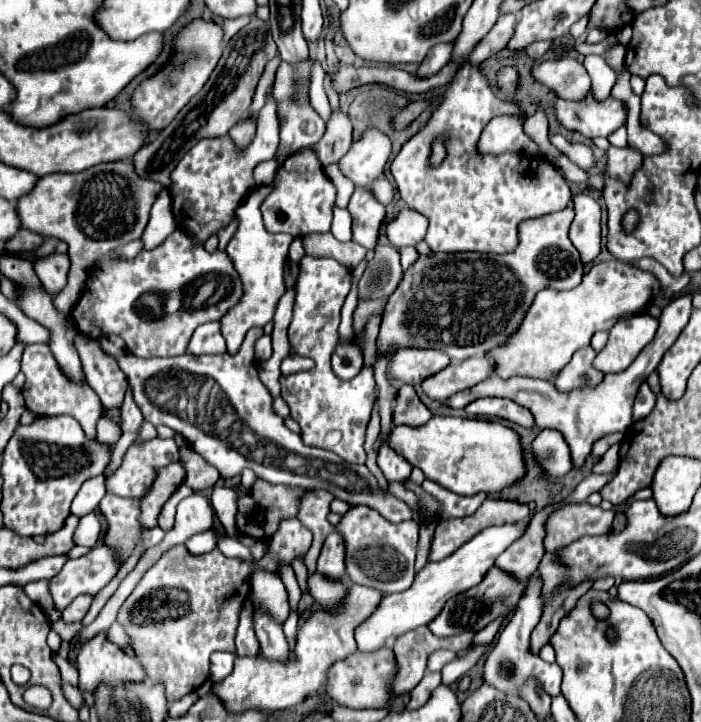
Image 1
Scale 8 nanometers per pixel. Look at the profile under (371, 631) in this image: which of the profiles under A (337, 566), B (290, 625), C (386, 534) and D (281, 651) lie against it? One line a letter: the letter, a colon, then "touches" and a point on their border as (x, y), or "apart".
A: apart
B: apart
C: touches (402, 590)
D: apart

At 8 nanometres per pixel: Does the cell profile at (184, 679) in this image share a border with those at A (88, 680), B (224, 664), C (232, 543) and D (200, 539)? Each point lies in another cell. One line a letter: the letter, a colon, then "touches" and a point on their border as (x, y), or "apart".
A: touches (142, 666)
B: touches (210, 657)
C: touches (234, 556)
D: touches (196, 554)

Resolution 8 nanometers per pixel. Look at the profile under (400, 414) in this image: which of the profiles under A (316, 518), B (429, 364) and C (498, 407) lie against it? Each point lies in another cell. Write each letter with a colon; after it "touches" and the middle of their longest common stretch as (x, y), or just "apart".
A: apart
B: touches (407, 383)
C: apart

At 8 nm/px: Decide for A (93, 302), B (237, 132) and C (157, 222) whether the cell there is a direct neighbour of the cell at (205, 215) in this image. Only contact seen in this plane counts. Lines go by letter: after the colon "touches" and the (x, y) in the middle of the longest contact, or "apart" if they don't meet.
A: touches (190, 234)
B: touches (249, 144)
C: touches (171, 206)

